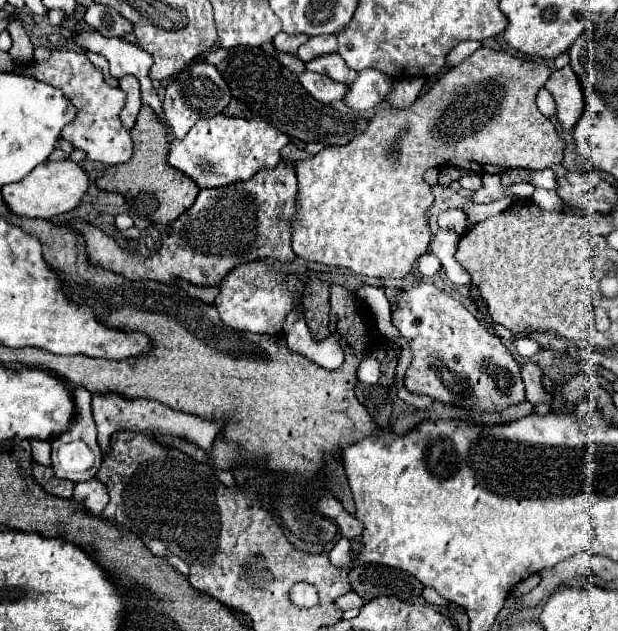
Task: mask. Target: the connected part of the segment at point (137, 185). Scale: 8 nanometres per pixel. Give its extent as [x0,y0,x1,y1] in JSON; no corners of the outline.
[97,106,199,224]

